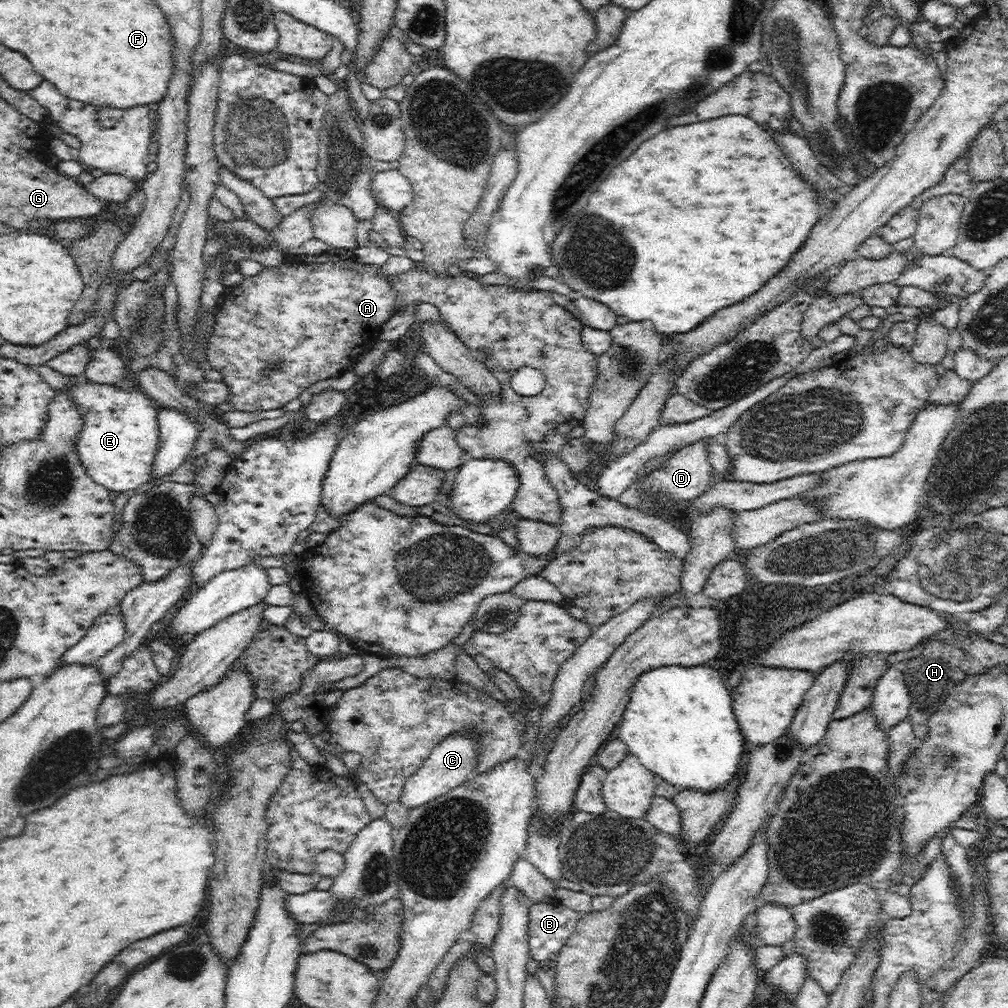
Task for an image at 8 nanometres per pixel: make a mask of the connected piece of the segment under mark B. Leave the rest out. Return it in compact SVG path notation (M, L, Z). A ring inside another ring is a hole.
M556 898L548 903L530 903L528 956L538 962L555 962L583 916L584 914L562 905Z

